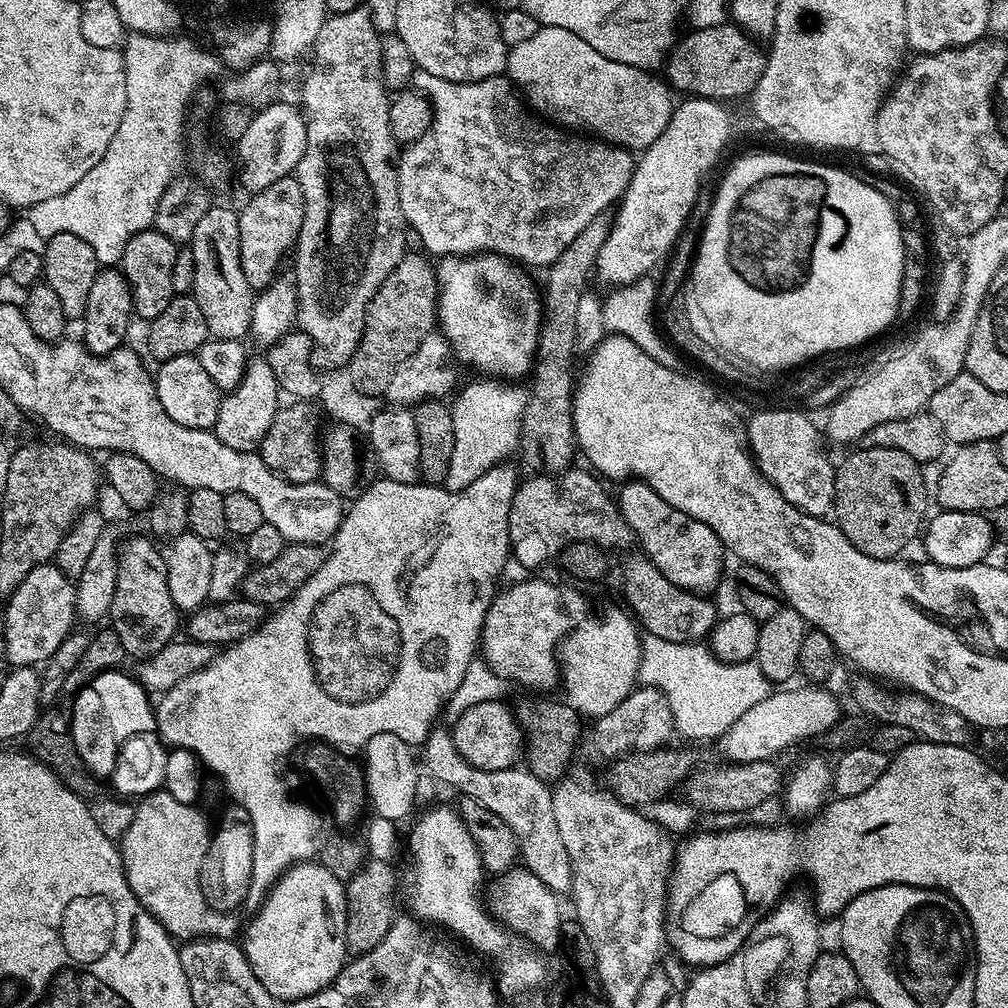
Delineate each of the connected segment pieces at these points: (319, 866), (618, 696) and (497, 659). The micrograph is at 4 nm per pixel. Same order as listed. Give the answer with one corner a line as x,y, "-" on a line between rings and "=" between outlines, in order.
324,863
293,864
280,875
267,898
243,925
242,947
254,970
254,978
258,978
277,1001
312,996
329,988
343,970
346,963
345,885
=
621,608
610,609
593,624
585,623
563,641
562,680
564,676
564,688
568,691
566,700
581,717
610,714
610,710
614,710
614,706
618,706
618,702
625,700
637,687
642,632
637,621
=
521,578
507,585
508,589
497,591
484,619
482,633
482,659
505,681
520,680
532,688
544,688
558,676
558,660
552,657
558,645
585,619
588,600
571,583
551,584
548,580

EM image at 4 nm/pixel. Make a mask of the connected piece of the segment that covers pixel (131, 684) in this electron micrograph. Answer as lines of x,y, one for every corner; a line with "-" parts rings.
108,669
98,673
91,683
84,685
75,693
75,700
69,711
69,732
74,742
76,753
83,762
85,769
94,775
109,779
114,770
115,758
122,745
130,736
140,734
140,732
155,732
156,714
152,701
150,702
149,693
146,688
135,677
131,678
120,672
119,669

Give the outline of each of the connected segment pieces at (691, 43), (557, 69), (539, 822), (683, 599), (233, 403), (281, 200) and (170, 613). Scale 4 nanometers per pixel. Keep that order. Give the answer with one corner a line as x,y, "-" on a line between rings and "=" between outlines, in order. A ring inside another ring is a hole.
725,22
709,28
690,31
688,37
681,39
668,54
666,80
680,94
692,98
703,98
717,102
736,100
755,92
756,83
764,73
765,53
749,33
741,30
735,23
=
546,27
535,32
533,37
521,45
509,49
505,73
521,92
525,101
547,121
570,130
590,128
599,139
632,152
649,148
662,134
672,116
674,100
671,100
669,85
653,73
643,71
625,63
614,62
599,54
588,42
562,27
=
434,728
422,751
429,770
442,782
460,790
482,809
500,816
513,830
519,844
520,858
527,870
538,876
557,894
566,894
572,886
572,863
555,821
553,796
547,781
540,780
526,768
513,766
506,770
482,770
462,758
454,746
451,731
=
640,554
624,564
624,592
628,595
627,607
634,613
635,619
658,638
679,644
700,642
718,623
716,608
707,600
707,595
680,588
670,578
663,576
651,560
=
253,359
244,372
240,385
221,399
214,425
215,439
239,452
259,449
262,438
266,438
266,430
270,430
270,422
274,422
281,407
280,396
282,397
282,389
271,363
267,359
=
295,175
283,176
278,178
278,182
270,182
270,186
251,193
247,198
249,200
245,202
244,209
238,212
242,274
246,274
246,282
252,289
265,290
277,279
276,271
284,255
293,251
304,213
302,186
=
147,535
132,536
118,548
118,582
114,586
114,602
110,613
111,631
118,634
125,653
129,657
145,658
155,655
166,647
177,635
176,627
181,627
182,612
170,598
167,581
167,562
160,548
151,544

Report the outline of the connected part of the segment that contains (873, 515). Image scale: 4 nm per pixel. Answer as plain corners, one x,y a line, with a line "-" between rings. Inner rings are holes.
857,447
844,461
839,461
836,469
836,502
834,520
842,534
858,550
876,560
890,560
901,555
900,551
921,531
925,523
924,511
930,504
930,488
924,485
921,465
917,464
910,454
902,454
902,450
893,448
861,448

